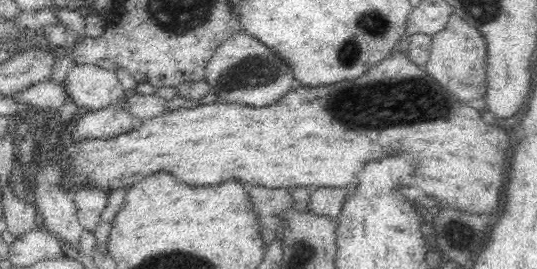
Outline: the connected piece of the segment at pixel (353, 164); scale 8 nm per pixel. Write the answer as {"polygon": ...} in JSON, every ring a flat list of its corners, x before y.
{"polygon":[[394,49,389,56,383,61,379,62,377,66,365,70,361,76,355,78,345,78,345,80,337,80,333,84,321,84,321,86,297,86,292,91,289,91,283,100,270,104,263,108,253,108,248,106,241,106,241,104,221,104,216,102,214,104,199,105,194,109,177,109,171,112,163,112,157,117,145,119,145,122,138,123,138,127,123,136,117,136,115,140,85,140,77,146,67,146,61,152,61,164,64,164,64,188,67,191,75,190,85,184,92,184,97,188,107,188,109,191,117,190,124,186,133,186,137,180,159,172,159,170,167,170,169,174,177,176,177,180,185,182,185,184,197,184,197,186,209,186,209,184,221,184,225,180,237,178,243,184,253,184,254,186,264,186,265,188,295,188,302,186,313,186,313,188,349,188,349,186,356,186,359,184,358,176,365,168,365,165,373,161,380,161,387,157,394,157,397,155,409,155,411,159,411,168,413,174,409,179,403,180,401,187,416,187,422,190,422,194,433,194,433,198,445,200,449,206,466,213,479,214,486,217,491,217,499,208,499,193,501,184,503,184,503,170,505,170,505,158,507,158,507,148,509,148,508,134,505,134,501,128,501,124,487,126,481,119,480,112,472,107,470,104,463,105,463,101,459,101,457,97,449,97,451,93,443,88,423,67,413,64,409,59,409,54,403,53]]}

